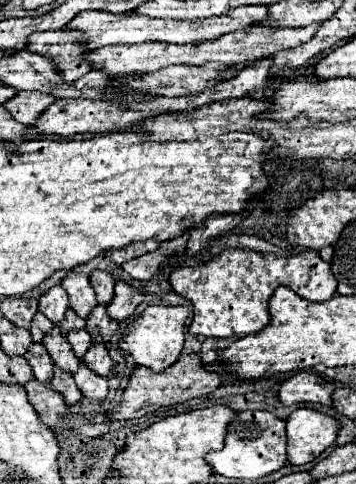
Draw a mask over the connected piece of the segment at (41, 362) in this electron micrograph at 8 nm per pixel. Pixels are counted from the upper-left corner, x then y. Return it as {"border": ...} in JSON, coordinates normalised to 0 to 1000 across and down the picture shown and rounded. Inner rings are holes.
{"border":[[[87,709],[70,742],[81,746],[93,762],[93,775],[107,787],[143,787],[152,750],[115,709]]]}

